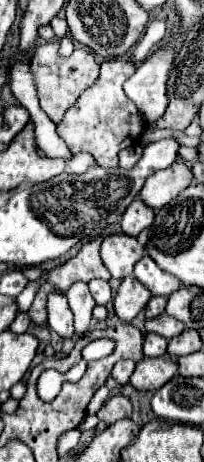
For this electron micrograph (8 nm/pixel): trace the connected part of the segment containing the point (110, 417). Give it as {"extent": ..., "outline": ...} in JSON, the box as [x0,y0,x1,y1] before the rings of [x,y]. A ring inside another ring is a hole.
{"extent":[97,394,133,424],"outline":[[[115,394],[113,398],[109,398],[105,402],[105,406],[97,412],[99,414],[99,420],[105,422],[105,424],[113,424],[117,420],[123,420],[123,418],[131,418],[133,414],[133,404],[129,398],[125,398],[123,394]]]}

